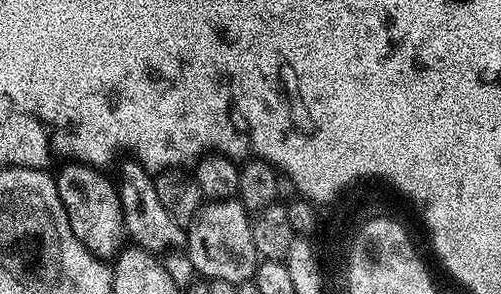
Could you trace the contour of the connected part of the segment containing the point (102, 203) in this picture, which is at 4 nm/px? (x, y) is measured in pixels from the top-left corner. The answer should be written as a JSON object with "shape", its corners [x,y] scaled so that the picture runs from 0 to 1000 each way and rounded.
{"shape":[[[134,548],[124,565],[120,582],[108,585],[110,626],[122,697],[130,697],[130,724],[138,724],[138,765],[146,765],[146,793],[154,793],[154,820],[196,881],[228,884],[250,827],[236,633],[224,612],[220,622],[200,571],[178,554]]]}

